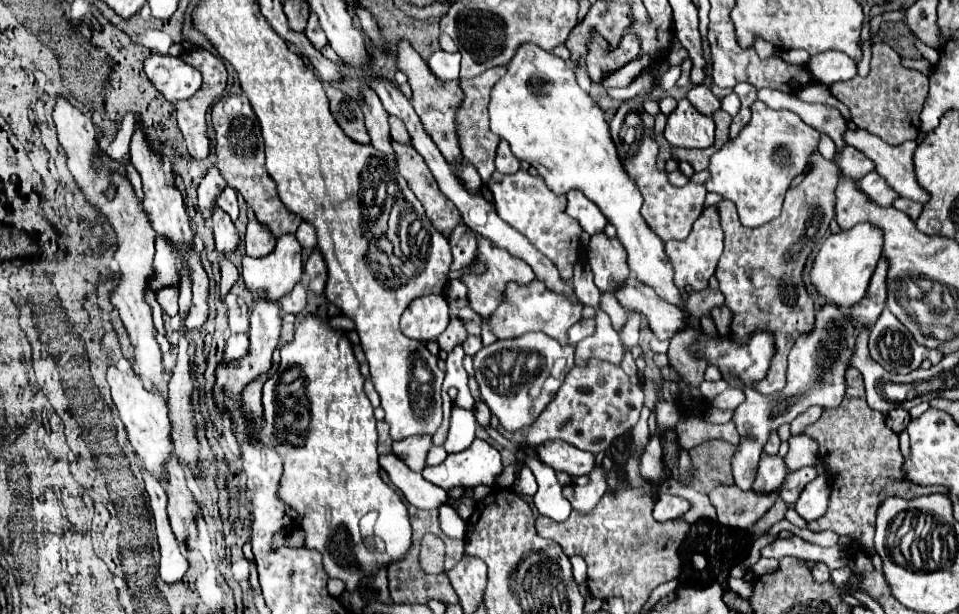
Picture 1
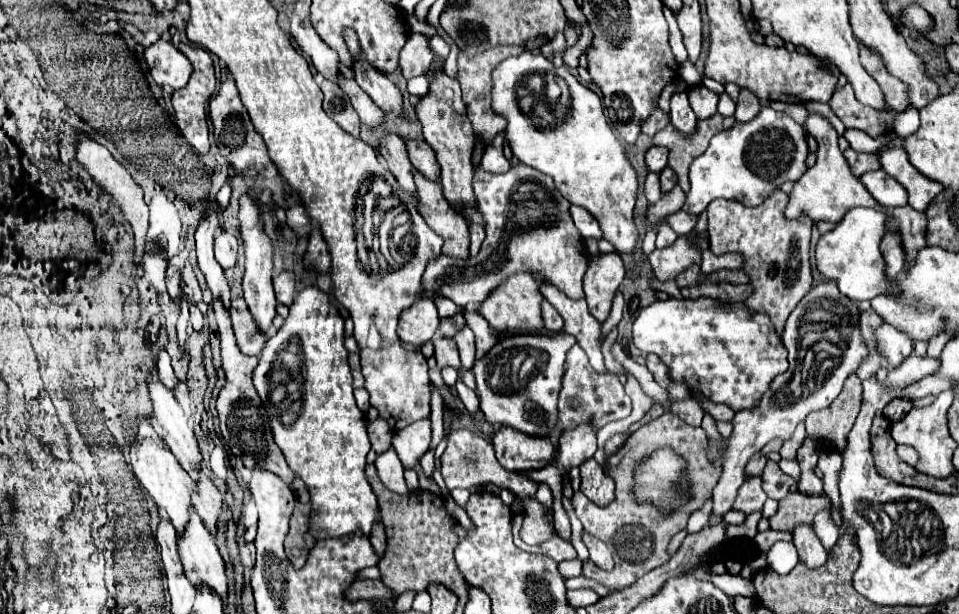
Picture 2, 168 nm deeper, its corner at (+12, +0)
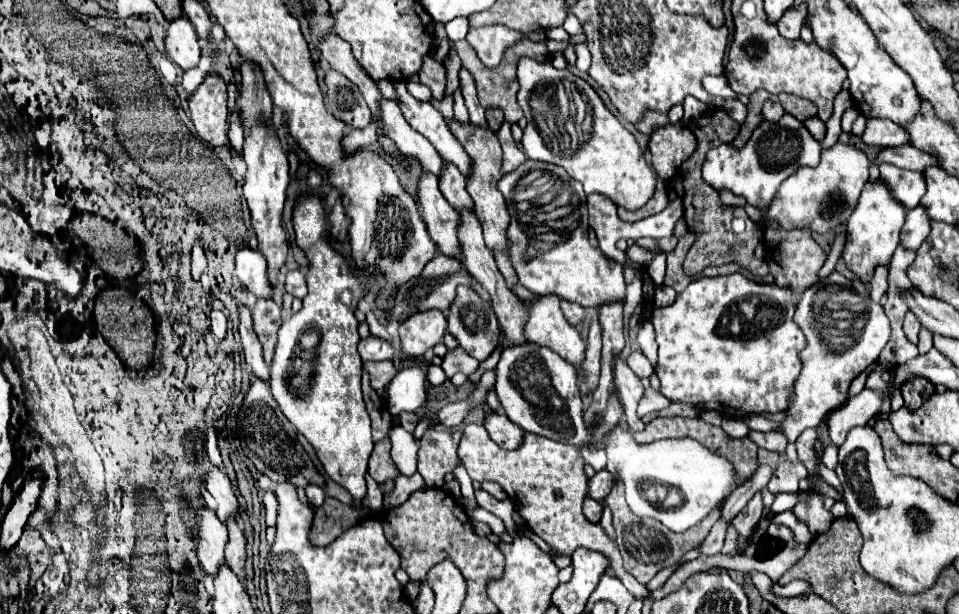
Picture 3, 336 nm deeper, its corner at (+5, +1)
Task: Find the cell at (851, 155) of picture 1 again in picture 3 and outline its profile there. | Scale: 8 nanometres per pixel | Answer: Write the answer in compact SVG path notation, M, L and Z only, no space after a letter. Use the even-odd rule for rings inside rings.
M900 145L900 147L888 147L882 149L876 163L892 163L896 167L902 169L912 169L912 171L924 171L926 167L934 167L940 165L940 159L936 159L936 155L924 153L912 145Z

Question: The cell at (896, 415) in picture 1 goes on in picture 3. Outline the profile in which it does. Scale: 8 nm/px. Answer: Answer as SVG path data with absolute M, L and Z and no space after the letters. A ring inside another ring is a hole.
M914 377L914 379L908 379L902 385L900 391L904 395L906 407L914 411L914 409L918 409L934 393L934 385L930 381L924 381L924 377Z

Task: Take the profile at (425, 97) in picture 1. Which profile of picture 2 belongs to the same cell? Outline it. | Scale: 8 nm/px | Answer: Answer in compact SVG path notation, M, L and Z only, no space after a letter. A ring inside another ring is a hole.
M431 64L429 70L433 72L433 76L427 74L429 92L425 96L421 96L419 104L415 106L415 116L423 126L425 142L437 154L437 162L441 166L441 186L443 186L445 198L449 202L453 202L453 206L475 204L473 188L471 188L471 178L473 178L473 172L475 172L473 162L471 162L475 136L473 136L469 118L467 118L467 112L465 112L465 104L461 100L459 82L455 78L449 78L445 74L445 70L439 68L439 66Z

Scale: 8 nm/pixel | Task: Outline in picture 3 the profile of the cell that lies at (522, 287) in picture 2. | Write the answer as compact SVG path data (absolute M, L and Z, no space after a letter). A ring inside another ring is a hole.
M556 295L538 297L530 303L530 317L524 333L528 341L554 349L562 359L582 371L584 339L576 327L568 325Z

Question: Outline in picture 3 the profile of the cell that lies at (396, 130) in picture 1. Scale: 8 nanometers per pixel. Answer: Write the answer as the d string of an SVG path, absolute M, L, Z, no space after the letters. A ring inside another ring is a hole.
M450 163L444 165L444 173L440 177L440 191L450 201L450 205L454 209L458 209L458 211L472 211L474 213L472 197L466 191L466 179Z

